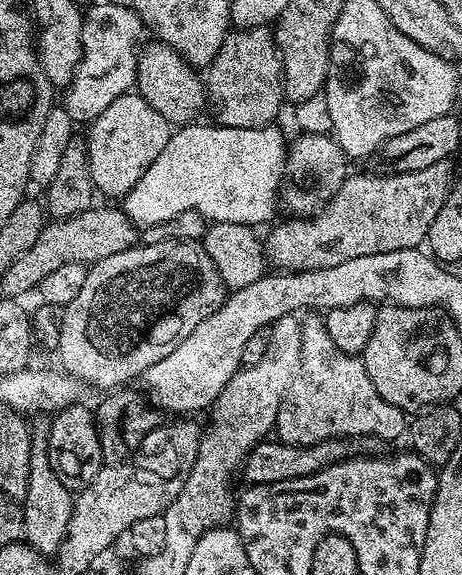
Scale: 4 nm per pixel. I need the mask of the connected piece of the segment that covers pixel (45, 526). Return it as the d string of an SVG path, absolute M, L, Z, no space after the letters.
M45 429L33 431L30 439L30 459L28 460L28 488L20 505L24 516L25 541L43 555L50 556L62 547L68 532L70 517L74 511L75 495L67 486L62 475L54 469L48 453L48 434Z

